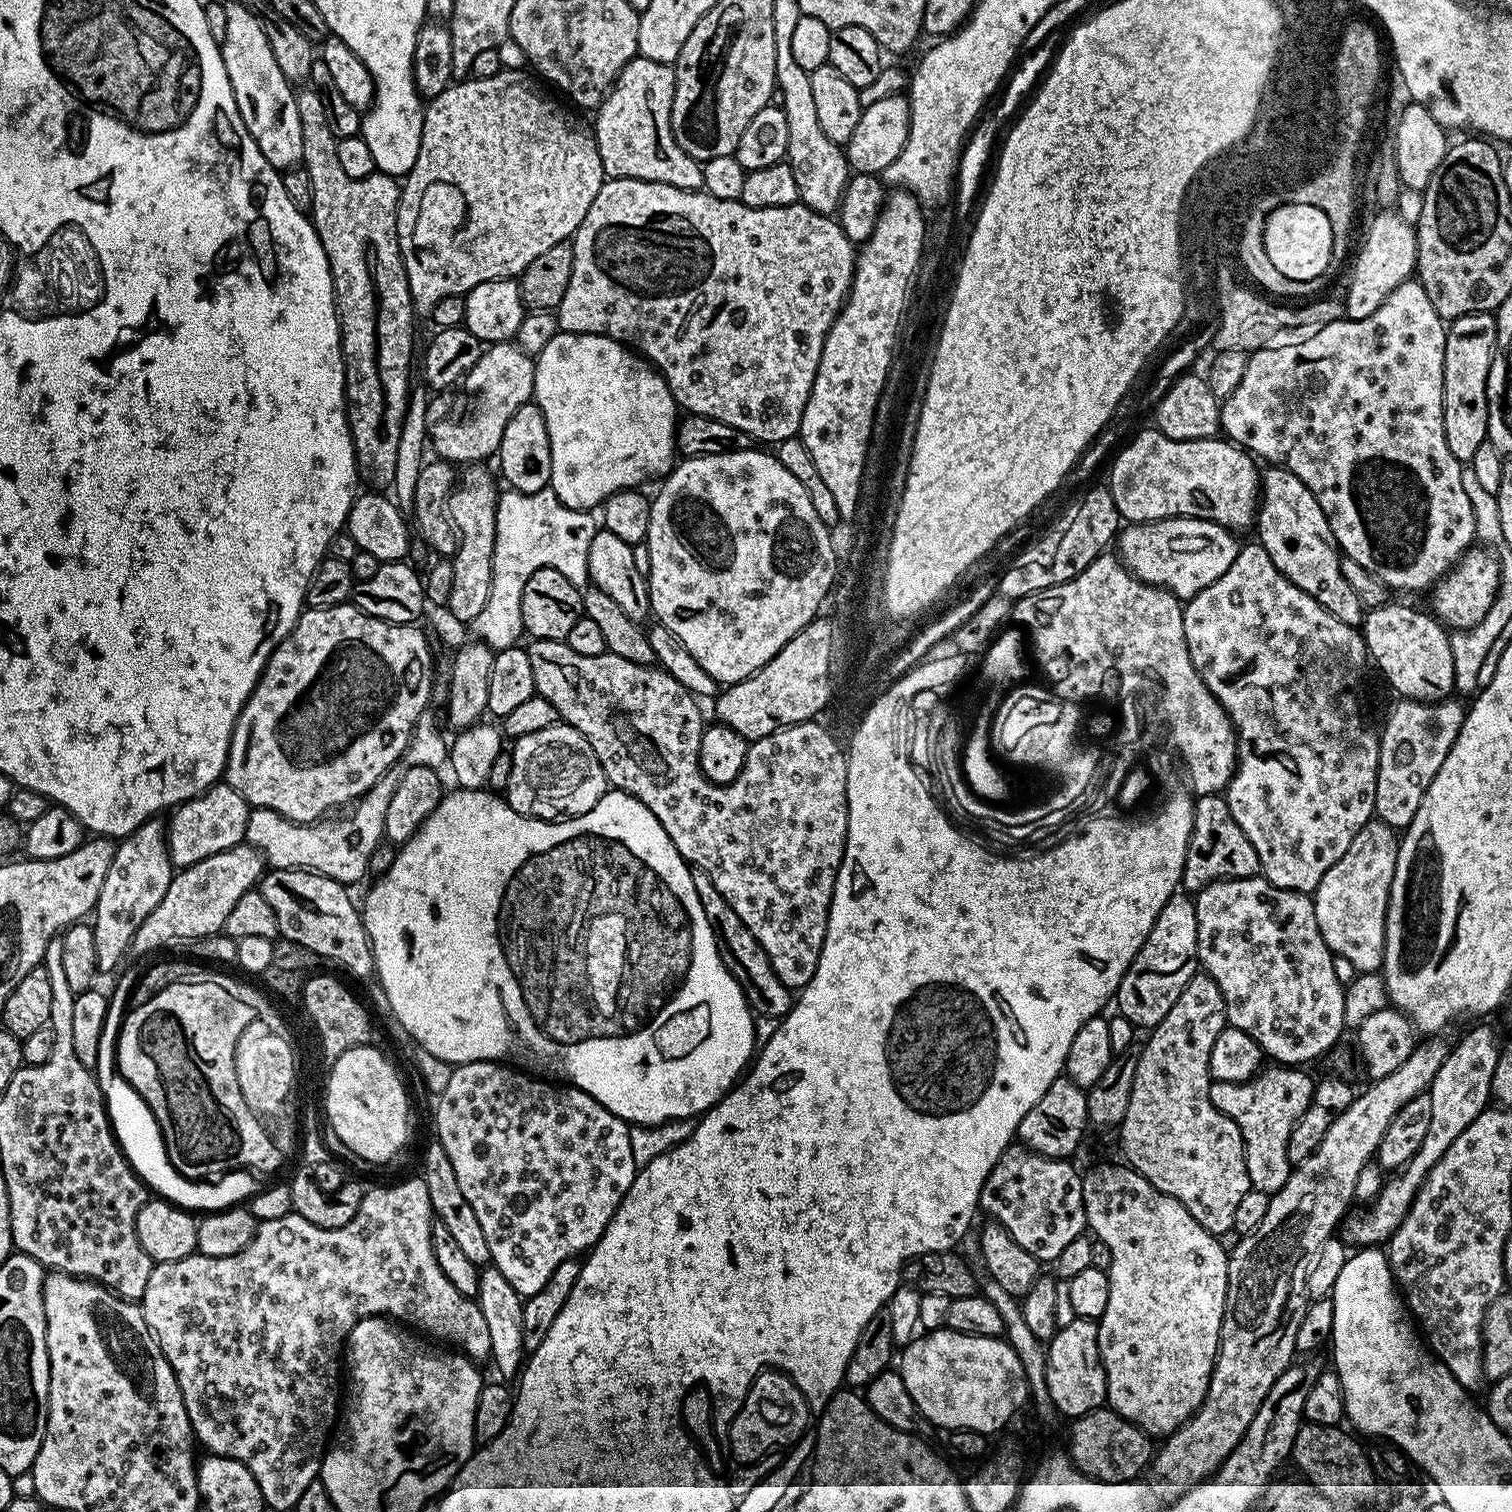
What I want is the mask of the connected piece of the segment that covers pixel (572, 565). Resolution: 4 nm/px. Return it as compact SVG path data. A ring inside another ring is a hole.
M551 487L541 492L522 494L504 490L496 501L496 541L494 570L490 582L490 598L482 606L482 614L474 621L481 641L493 650L510 648L524 632L522 622L522 590L530 582L534 570L558 570L578 589L589 583L588 555L593 529L584 525L583 511L568 508L553 494Z

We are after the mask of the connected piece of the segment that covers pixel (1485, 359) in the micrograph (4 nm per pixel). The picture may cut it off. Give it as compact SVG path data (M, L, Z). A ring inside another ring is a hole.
M1491 312L1459 316L1447 325L1444 351L1444 429L1450 454L1461 462L1470 462L1478 446L1488 438L1488 375L1496 349L1496 318Z

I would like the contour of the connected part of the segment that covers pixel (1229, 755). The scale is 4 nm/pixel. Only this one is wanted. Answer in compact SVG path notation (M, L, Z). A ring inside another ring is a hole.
M1101 554L1097 560L1090 562L1090 566L1086 566L1086 570L1082 570L1073 580L1067 580L1066 583L1060 584L1060 612L1056 612L1056 616L1052 616L1052 620L1048 620L1048 624L1044 624L1044 628L1040 628L1040 632L1036 632L1036 644L1040 656L1044 660L1052 660L1052 656L1056 656L1056 652L1064 652L1064 648L1068 648L1068 652L1080 652L1080 656L1092 656L1092 648L1116 648L1116 652L1120 652L1120 664L1124 664L1124 668L1144 668L1144 672L1152 672L1152 676L1160 676L1160 681L1164 684L1164 713L1162 716L1163 719L1168 719L1168 732L1172 735L1173 746L1180 751L1181 758L1189 764L1188 772L1190 775L1200 776L1204 772L1203 795L1215 796L1223 793L1232 780L1232 773L1236 770L1236 729L1233 728L1232 721L1228 719L1228 712L1214 698L1214 694L1210 694L1210 690L1204 685L1202 678L1190 662L1190 654L1184 637L1182 601L1174 593L1167 592L1163 586L1143 584L1120 563L1115 555L1108 555Z

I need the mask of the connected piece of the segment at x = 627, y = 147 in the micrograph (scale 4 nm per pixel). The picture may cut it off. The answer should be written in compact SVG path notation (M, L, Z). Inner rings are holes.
M636 55L612 83L612 89L595 109L596 145L602 158L604 175L617 180L653 180L675 188L700 190L704 169L694 157L686 155L672 133L672 103L676 93L673 65L654 62Z

